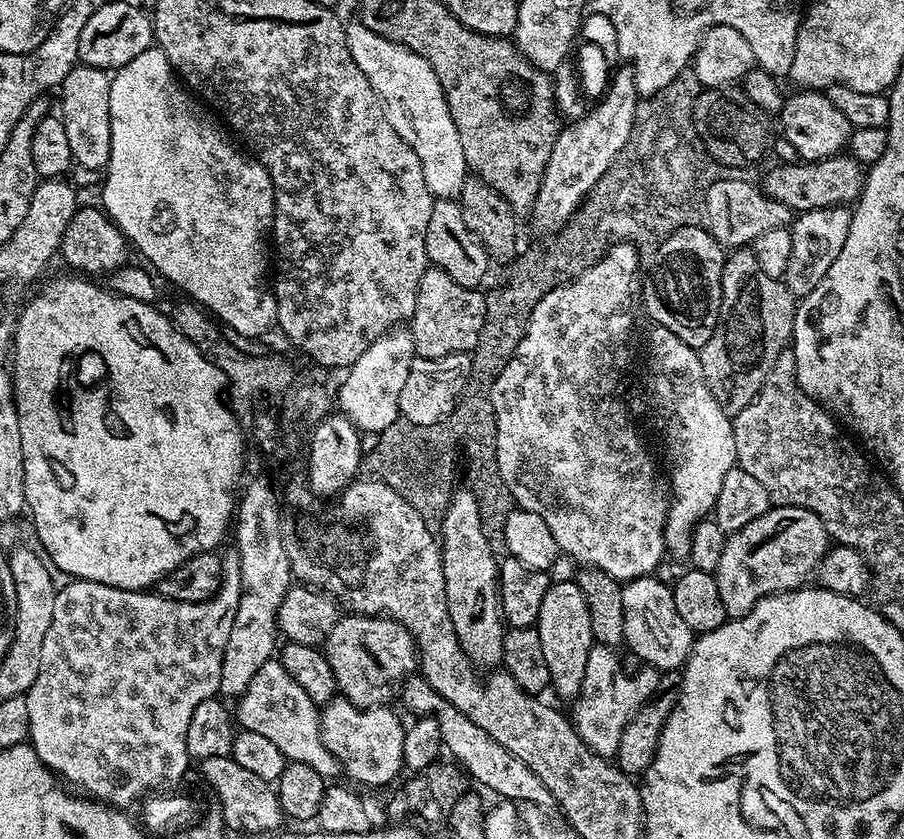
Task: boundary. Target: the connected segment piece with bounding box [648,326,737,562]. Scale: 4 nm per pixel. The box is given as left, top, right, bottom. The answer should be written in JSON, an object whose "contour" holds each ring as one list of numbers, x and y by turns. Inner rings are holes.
{"contour":[[659,326,648,332,648,396,660,415,668,456,672,459,668,527,664,533,664,551,673,561,689,559,692,529,716,507,722,478,737,467,732,417,714,402,697,349,686,346,682,338]]}

